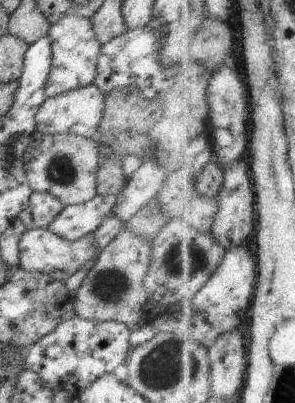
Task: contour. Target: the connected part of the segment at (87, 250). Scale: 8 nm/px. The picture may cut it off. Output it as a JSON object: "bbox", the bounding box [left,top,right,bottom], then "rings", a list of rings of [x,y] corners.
{"bbox":[19,228,99,283],"rings":[[[48,228],[24,229],[19,237],[19,268],[29,273],[42,273],[50,275],[54,280],[65,283],[71,275],[82,270],[83,265],[87,265],[93,257],[96,257],[99,250],[93,245],[93,234],[78,239],[77,241],[67,241],[57,237]]]}

